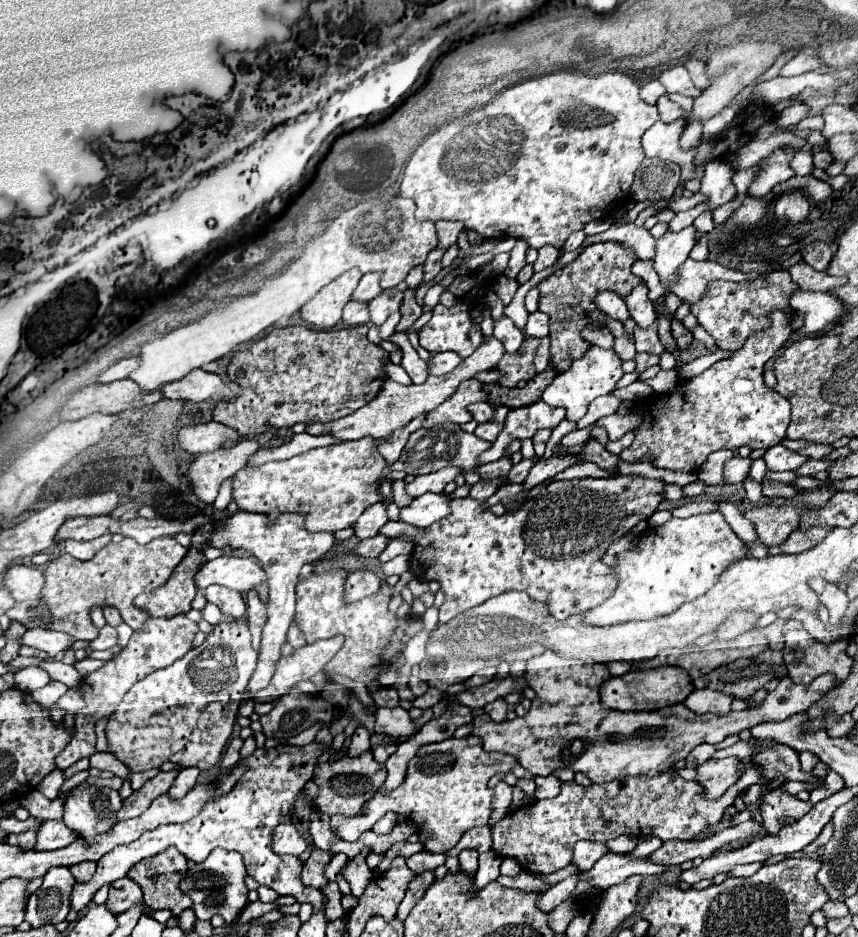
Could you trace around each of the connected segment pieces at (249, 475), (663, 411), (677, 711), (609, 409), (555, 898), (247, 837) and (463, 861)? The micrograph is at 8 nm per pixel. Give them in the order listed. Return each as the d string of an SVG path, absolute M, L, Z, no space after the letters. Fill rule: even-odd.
M362 437L340 445L310 449L286 461L272 461L258 467L244 467L234 475L234 501L242 511L278 517L284 511L308 513L306 529L338 531L352 527L364 509L382 499L374 483L382 477L386 461L374 451L374 439Z
M774 311L770 319L772 327L748 337L746 345L730 359L714 363L710 369L692 379L678 381L674 391L668 393L664 407L658 407L654 397L636 401L634 409L644 415L644 421L634 431L636 437L632 445L620 453L620 459L636 463L650 455L654 467L694 473L712 451L728 445L734 445L734 449L742 445L748 445L750 449L768 449L778 445L786 437L790 403L764 385L762 367L786 343L792 329L782 311Z
M544 651L526 663L528 685L536 691L532 709L512 721L494 723L486 713L474 717L472 735L480 737L486 751L504 751L520 761L524 769L536 775L550 775L556 769L570 767L582 771L594 783L608 783L630 775L654 777L670 771L680 759L702 745L716 745L728 735L736 735L764 721L784 721L794 713L804 713L814 701L818 701L830 687L836 685L830 673L820 675L810 685L798 685L790 677L784 677L766 699L744 711L730 711L728 715L694 713L684 703L666 705L656 711L614 711L600 705L598 687L610 678L606 665L586 665L576 659L558 657L552 651Z
M608 393L608 395L602 395L602 397L594 399L594 401L590 403L590 407L588 407L586 415L578 421L578 427L580 427L580 429L584 429L584 427L588 427L590 423L598 421L600 417L610 415L610 413L616 413L616 409L618 409L618 405L620 405L620 403L622 403L622 401L620 401L618 397L614 397L612 393Z
M572 873L566 879L562 879L560 883L556 883L554 887L550 887L546 893L542 893L542 911L550 913L554 907L558 907L562 901L572 897L574 885L578 885L578 877L582 877L582 873Z
M316 743L304 747L290 747L290 745L278 745L272 749L258 747L250 757L240 759L240 763L246 767L246 773L242 773L238 785L234 785L230 793L220 793L218 797L212 797L206 803L206 809L198 813L198 817L186 823L172 823L172 825L162 825L154 831L146 831L130 845L120 845L118 849L106 853L106 857L98 861L94 879L88 881L86 885L82 883L74 885L70 897L72 909L82 911L104 883L114 883L116 879L126 877L130 867L134 867L138 861L158 855L166 851L170 845L174 845L180 853L186 855L186 859L194 863L206 861L210 851L216 847L222 847L226 851L238 851L244 857L246 873L254 877L260 885L266 885L280 895L294 895L298 903L312 903L314 911L318 911L322 907L322 893L318 889L310 889L302 885L300 873L304 861L300 861L296 855L280 855L272 849L274 829L278 827L278 823L282 819L290 819L290 821L296 819L294 801L302 793L304 785L312 779L312 771L318 757L320 751Z
M466 849L458 855L460 859L460 869L466 873L466 875L476 875L476 869L478 869L478 853L472 851L472 849Z

